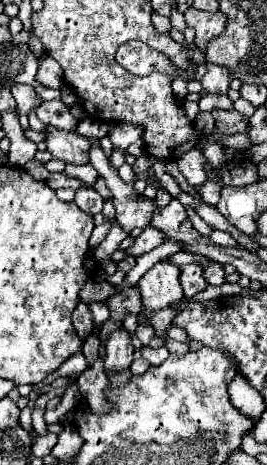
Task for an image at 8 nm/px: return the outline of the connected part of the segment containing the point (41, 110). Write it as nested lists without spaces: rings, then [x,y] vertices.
[[[53,99],[53,101],[43,101],[39,107],[37,107],[37,117],[49,125],[49,127],[57,127],[57,129],[63,129],[63,131],[71,131],[77,121],[75,117],[69,113],[69,109],[65,107],[65,103],[61,99]]]

